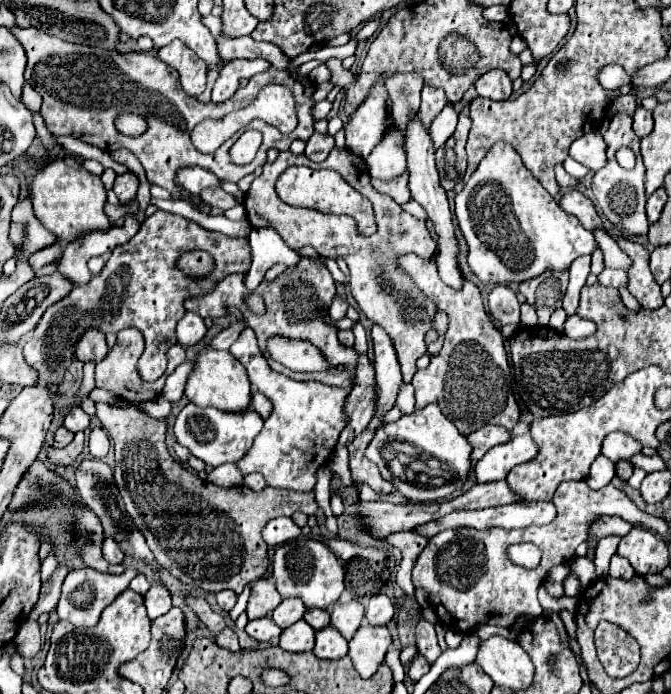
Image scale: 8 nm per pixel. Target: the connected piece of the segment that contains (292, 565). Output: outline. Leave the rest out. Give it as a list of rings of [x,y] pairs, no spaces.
[[[293,540],[283,544],[273,554],[273,580],[283,598],[297,596],[307,608],[329,610],[345,590],[345,570],[335,554],[317,540]]]

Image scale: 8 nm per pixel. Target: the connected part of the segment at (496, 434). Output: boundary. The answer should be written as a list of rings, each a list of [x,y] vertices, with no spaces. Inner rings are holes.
[[[483,426],[481,430],[469,434],[469,442],[473,444],[473,462],[481,460],[481,456],[485,456],[485,452],[489,452],[489,448],[497,446],[497,444],[505,444],[509,440],[509,432],[501,426]]]

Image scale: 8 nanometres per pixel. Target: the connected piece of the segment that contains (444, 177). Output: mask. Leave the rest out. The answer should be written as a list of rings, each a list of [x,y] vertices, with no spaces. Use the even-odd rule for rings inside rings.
[[[459,114],[459,124],[453,136],[437,150],[437,170],[441,176],[441,186],[449,192],[463,178],[467,168],[465,142],[469,136],[471,118],[467,114]]]

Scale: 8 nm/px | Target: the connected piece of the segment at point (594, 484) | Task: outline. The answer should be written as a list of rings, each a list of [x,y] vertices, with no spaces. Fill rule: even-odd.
[[[599,454],[595,458],[595,462],[591,464],[591,470],[589,470],[589,476],[585,478],[585,482],[591,486],[591,488],[603,488],[607,486],[615,476],[615,464],[605,458],[603,454]]]

